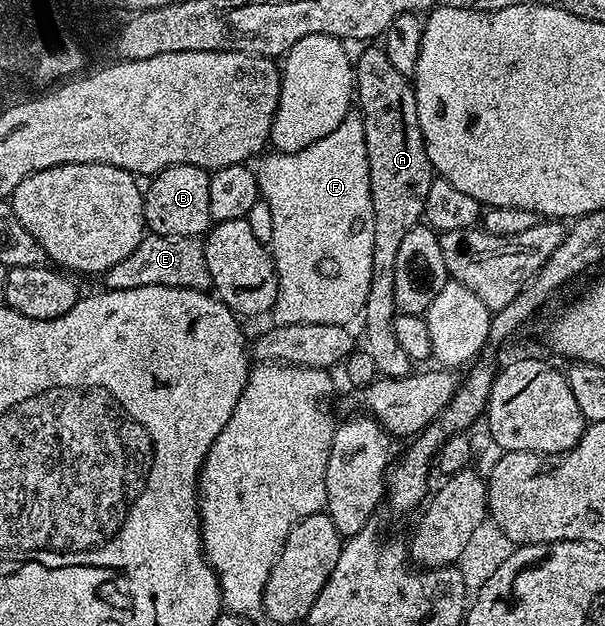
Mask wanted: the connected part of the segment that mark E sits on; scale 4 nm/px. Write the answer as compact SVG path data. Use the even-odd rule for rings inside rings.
M148 232L133 247L133 255L125 255L121 263L113 263L101 281L107 289L132 289L133 287L149 287L164 285L165 287L181 287L182 289L211 289L209 267L205 263L203 241L199 237L185 235L157 235Z

